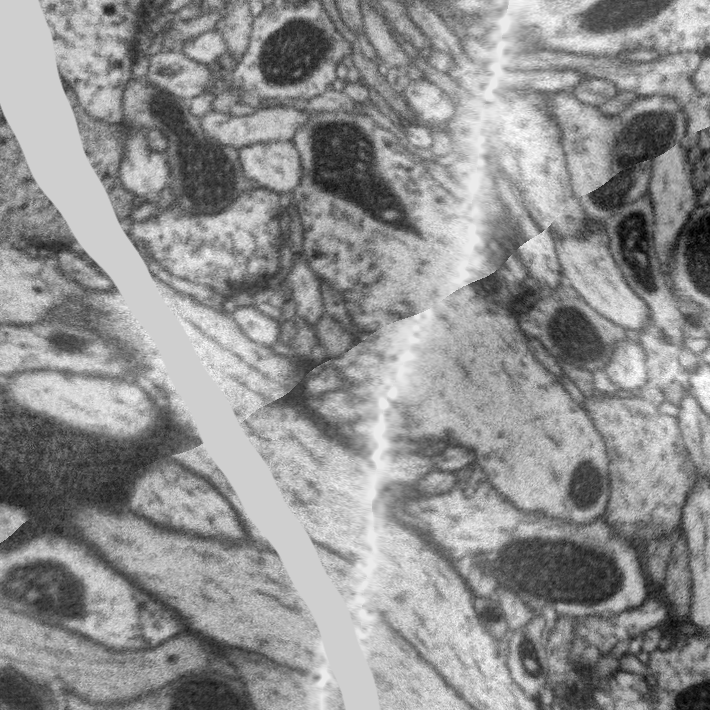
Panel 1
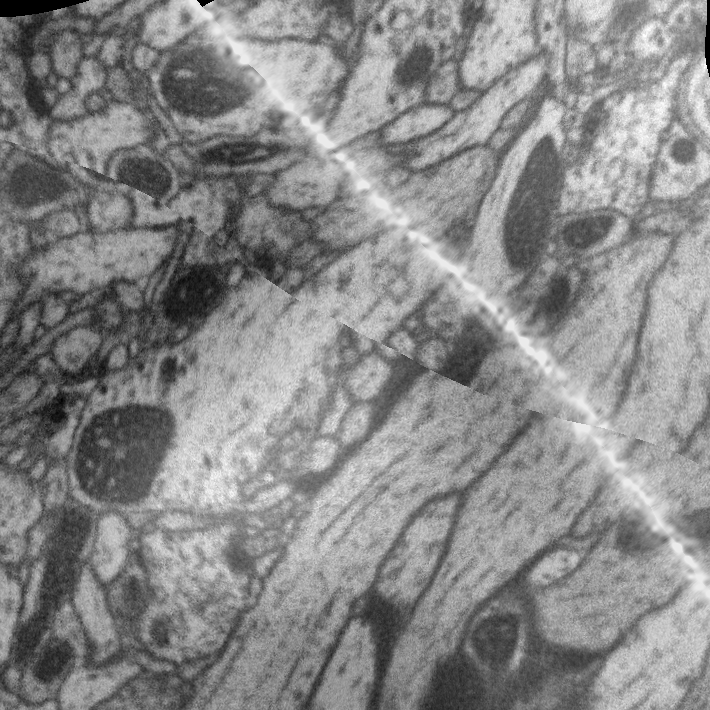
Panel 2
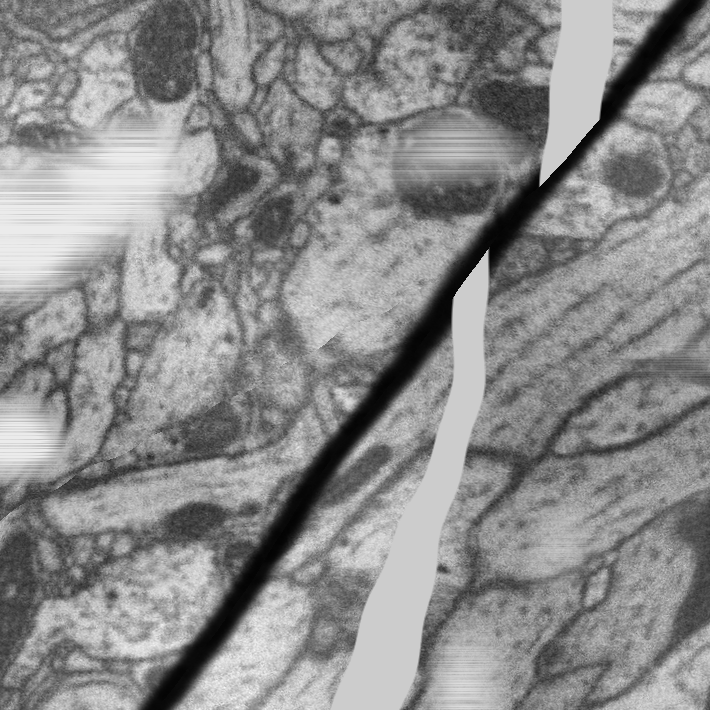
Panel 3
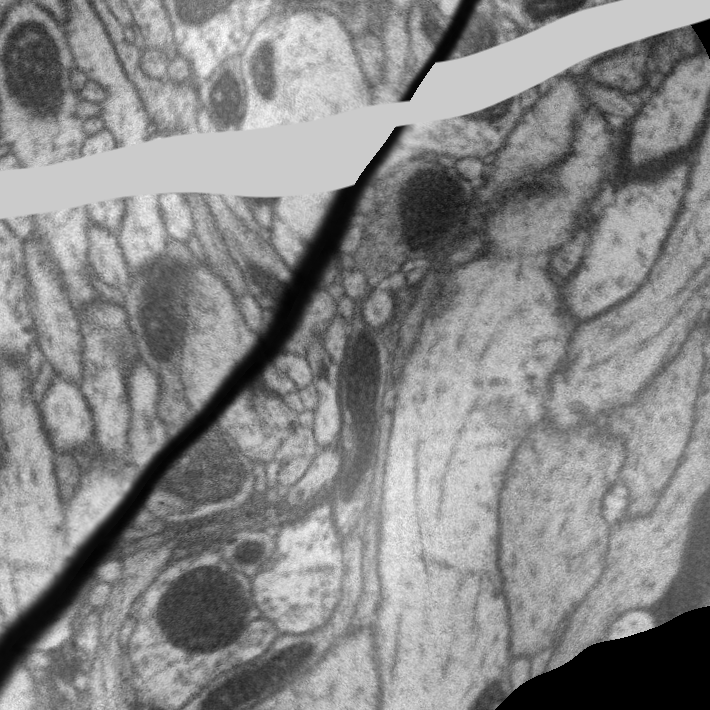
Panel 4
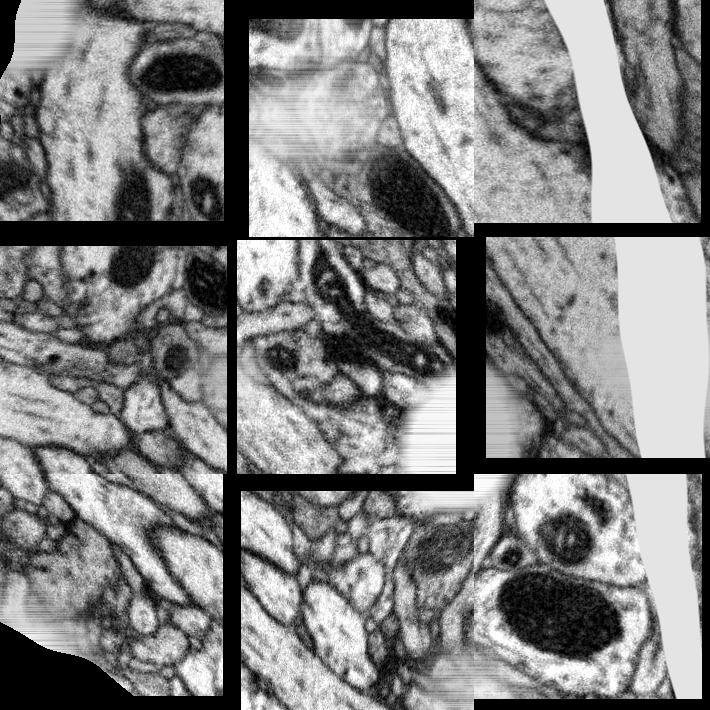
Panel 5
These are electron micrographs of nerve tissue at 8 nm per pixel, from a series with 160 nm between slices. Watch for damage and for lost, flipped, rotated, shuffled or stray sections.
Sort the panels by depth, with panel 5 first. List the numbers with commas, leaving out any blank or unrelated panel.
5, 4, 3, 2, 1

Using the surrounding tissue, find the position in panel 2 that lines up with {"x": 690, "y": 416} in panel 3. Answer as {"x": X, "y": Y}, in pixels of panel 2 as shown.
{"x": 397, "y": 638}

